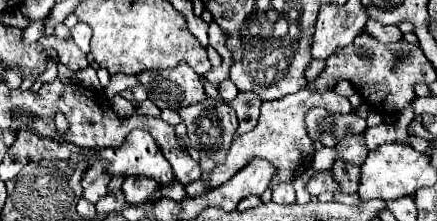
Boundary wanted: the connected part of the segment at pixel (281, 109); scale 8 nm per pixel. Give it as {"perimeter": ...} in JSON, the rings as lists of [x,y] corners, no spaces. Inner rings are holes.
{"perimeter":[[[307,86],[301,88],[299,92],[295,94],[289,94],[289,96],[283,96],[279,100],[273,100],[273,102],[263,102],[261,106],[261,116],[259,116],[259,124],[247,132],[247,134],[241,134],[233,144],[231,148],[227,150],[227,160],[217,166],[211,176],[207,176],[207,184],[211,184],[213,188],[219,186],[221,182],[229,180],[239,168],[243,168],[251,158],[265,158],[269,160],[271,164],[275,164],[277,168],[277,174],[275,178],[271,180],[271,184],[279,184],[279,182],[293,182],[295,176],[303,174],[309,166],[311,166],[311,160],[313,160],[313,140],[307,136],[305,132],[305,124],[303,124],[303,116],[309,108],[313,106],[321,106],[321,108],[327,108],[329,112],[339,112],[339,114],[347,114],[353,110],[349,98],[345,96],[339,96],[335,92],[335,86],[327,88],[325,92],[315,92],[315,90],[309,90]]]}

